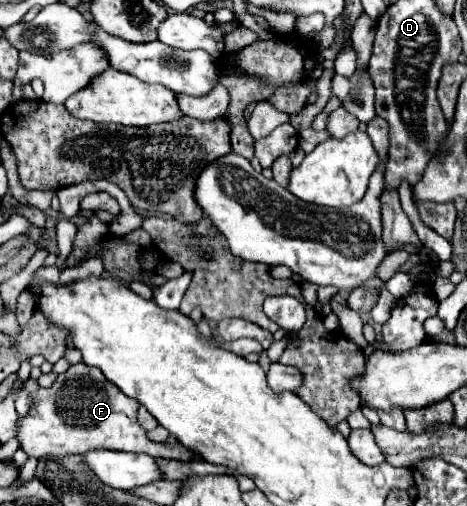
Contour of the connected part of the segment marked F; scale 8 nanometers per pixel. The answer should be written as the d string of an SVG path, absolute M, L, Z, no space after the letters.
M78 362L72 364L66 372L58 374L50 388L42 388L38 380L28 378L24 390L32 398L32 408L26 416L18 416L16 438L20 440L20 448L28 456L44 458L80 454L92 448L110 448L122 452L142 452L152 458L172 458L188 462L194 454L178 442L150 442L144 428L140 428L140 424L136 422L136 410L140 404L124 396L124 392L108 382L98 368L88 368L86 364Z

